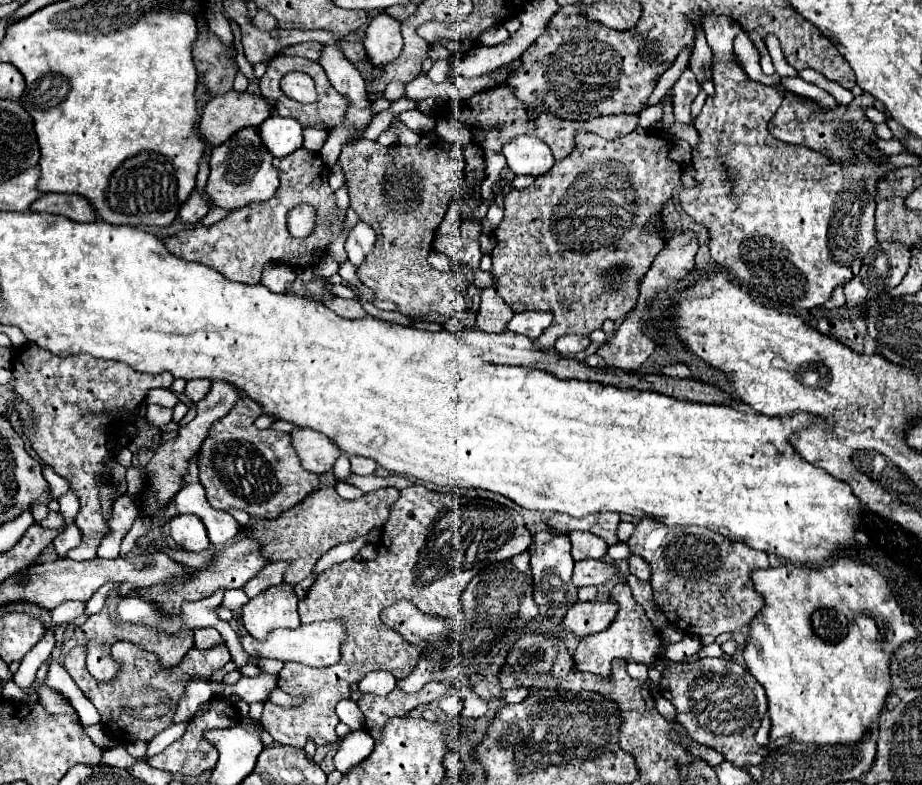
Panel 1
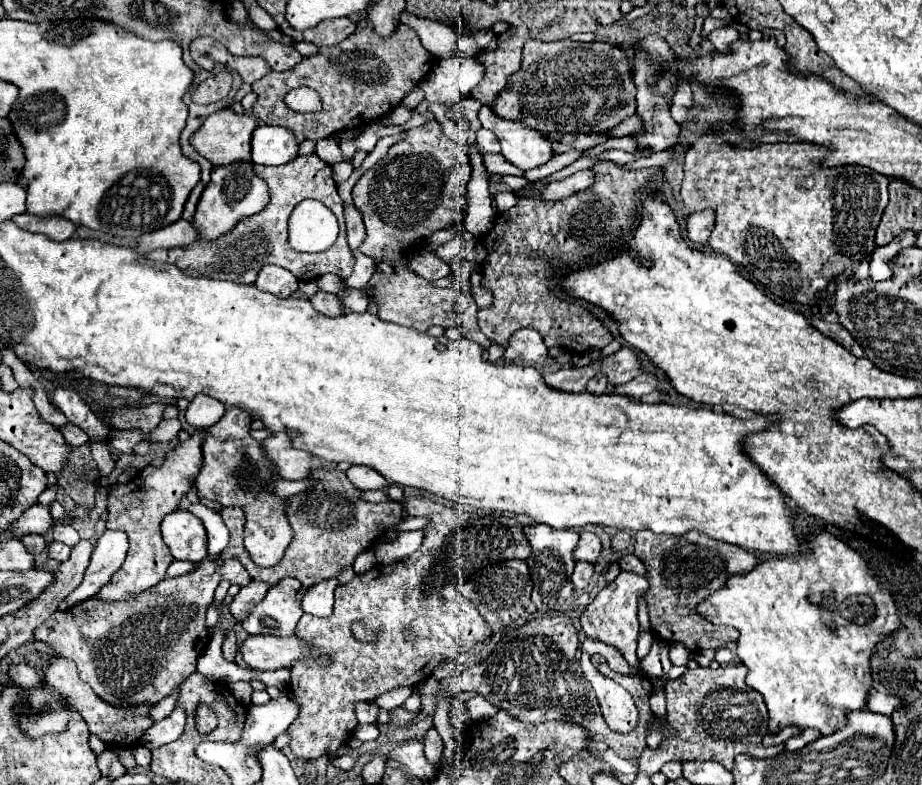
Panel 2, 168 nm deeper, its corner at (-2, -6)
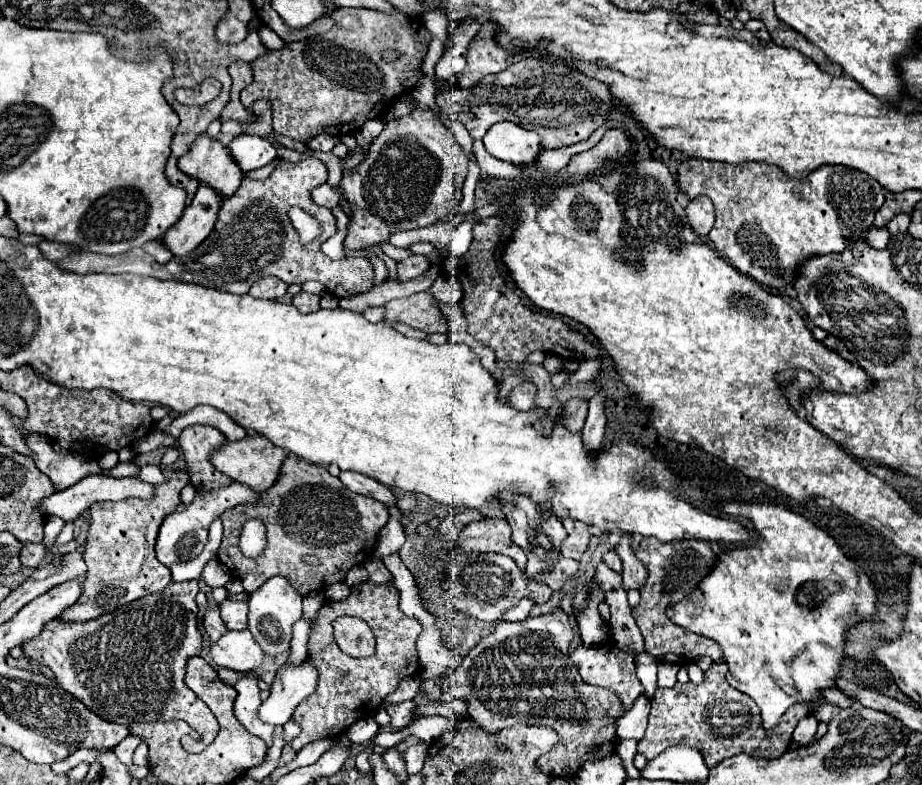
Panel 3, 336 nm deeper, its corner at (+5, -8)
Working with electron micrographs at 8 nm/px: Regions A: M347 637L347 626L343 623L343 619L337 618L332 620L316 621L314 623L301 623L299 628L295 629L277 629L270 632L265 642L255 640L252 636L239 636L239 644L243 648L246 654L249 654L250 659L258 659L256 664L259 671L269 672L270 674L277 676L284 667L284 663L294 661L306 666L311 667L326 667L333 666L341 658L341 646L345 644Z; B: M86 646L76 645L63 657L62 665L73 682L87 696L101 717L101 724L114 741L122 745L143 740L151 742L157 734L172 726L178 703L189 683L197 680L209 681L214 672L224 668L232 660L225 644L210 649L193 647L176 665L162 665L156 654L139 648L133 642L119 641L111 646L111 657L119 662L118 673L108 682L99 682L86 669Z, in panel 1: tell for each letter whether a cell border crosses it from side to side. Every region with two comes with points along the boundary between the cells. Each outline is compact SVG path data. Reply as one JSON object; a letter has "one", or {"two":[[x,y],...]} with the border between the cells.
{"A":{"two":[[258,659],[276,658],[284,662]]},"B":"one"}

